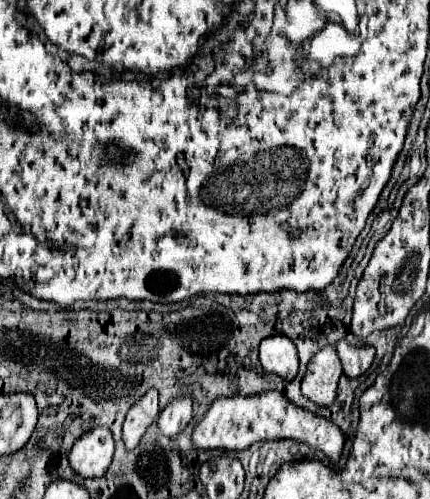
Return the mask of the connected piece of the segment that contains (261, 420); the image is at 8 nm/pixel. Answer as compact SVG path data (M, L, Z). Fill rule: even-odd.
M267 391L253 397L235 395L229 399L219 399L209 407L205 417L193 431L193 447L197 451L247 451L253 443L279 439L309 443L309 447L323 451L331 463L339 461L345 443L345 437L335 423L289 403L279 391Z

